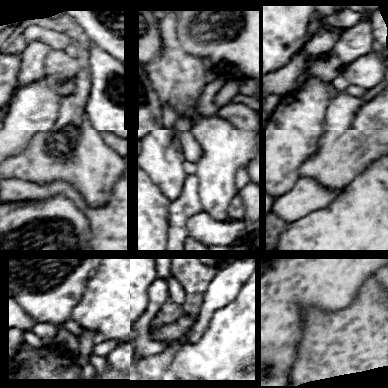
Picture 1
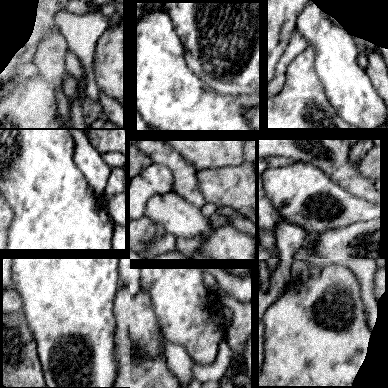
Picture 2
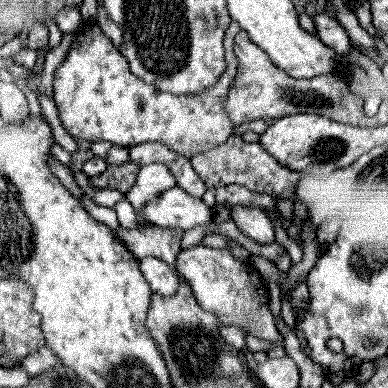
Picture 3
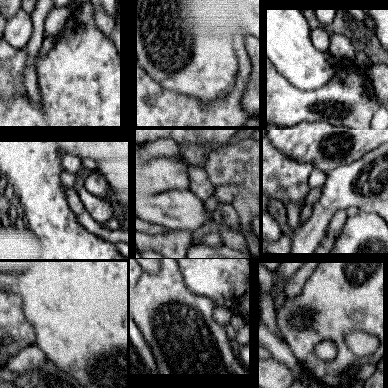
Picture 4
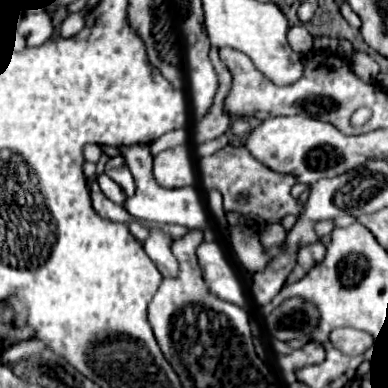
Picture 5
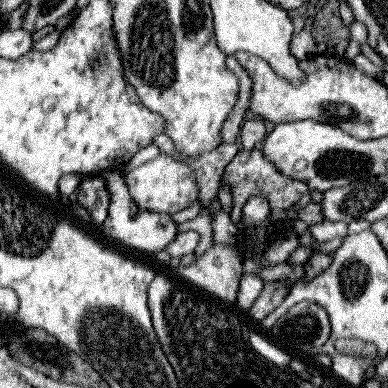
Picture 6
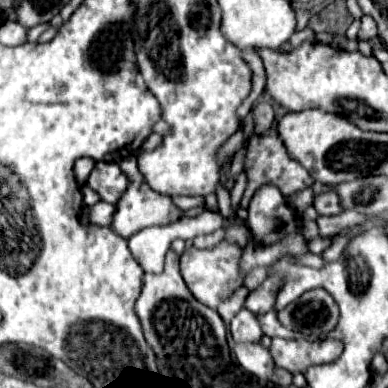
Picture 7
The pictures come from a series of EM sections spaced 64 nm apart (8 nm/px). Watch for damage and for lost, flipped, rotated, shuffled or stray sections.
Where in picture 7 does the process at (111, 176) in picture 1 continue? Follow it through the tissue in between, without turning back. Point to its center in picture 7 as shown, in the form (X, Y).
(352, 85)

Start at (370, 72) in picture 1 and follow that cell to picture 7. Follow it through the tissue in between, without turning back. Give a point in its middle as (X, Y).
(258, 361)

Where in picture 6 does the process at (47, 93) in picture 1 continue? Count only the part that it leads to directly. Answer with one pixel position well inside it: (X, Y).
(244, 23)

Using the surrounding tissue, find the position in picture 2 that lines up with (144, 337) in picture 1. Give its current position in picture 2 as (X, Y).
(84, 73)

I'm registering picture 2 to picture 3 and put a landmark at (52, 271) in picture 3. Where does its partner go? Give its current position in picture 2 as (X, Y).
(29, 206)

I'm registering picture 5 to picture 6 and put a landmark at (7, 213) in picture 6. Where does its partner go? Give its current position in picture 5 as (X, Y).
(6, 230)

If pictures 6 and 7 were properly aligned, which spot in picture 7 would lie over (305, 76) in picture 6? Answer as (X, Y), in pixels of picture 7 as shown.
(311, 66)

